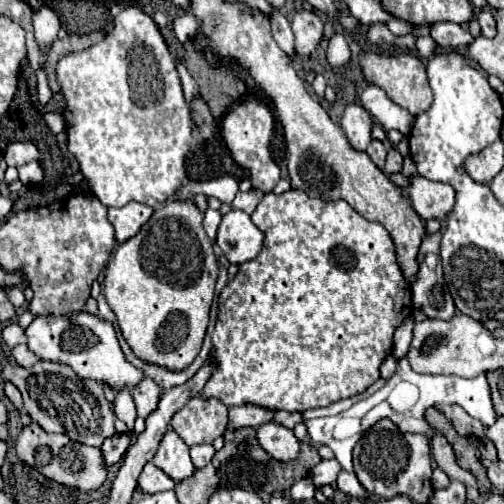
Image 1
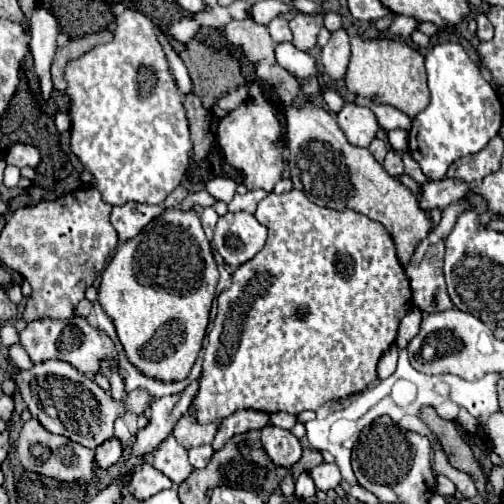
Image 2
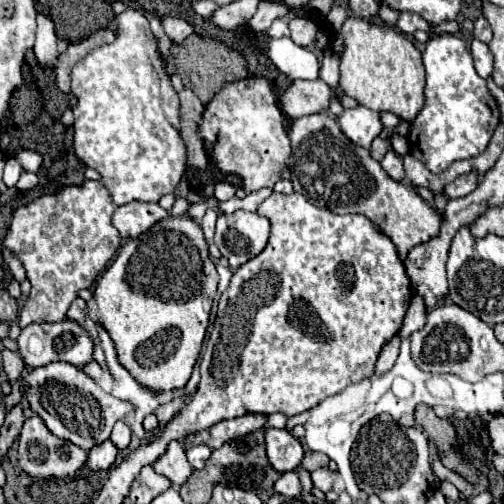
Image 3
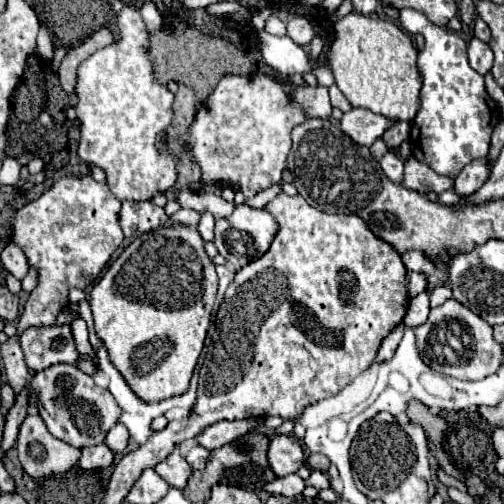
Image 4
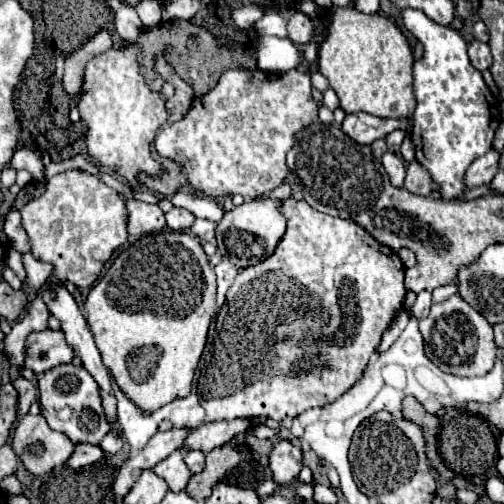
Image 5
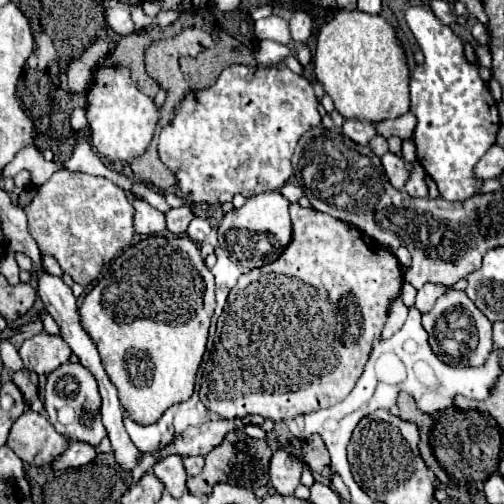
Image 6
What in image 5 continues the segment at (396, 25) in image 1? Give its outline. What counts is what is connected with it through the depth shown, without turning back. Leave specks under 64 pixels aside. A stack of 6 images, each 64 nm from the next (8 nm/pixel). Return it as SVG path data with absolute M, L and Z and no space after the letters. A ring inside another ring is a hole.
M406 8L402 10L404 26L422 42L424 56L422 60L414 62L414 98L416 98L416 110L412 112L412 132L410 138L416 146L416 160L430 172L430 176L438 182L442 198L451 200L466 192L464 186L464 172L472 164L472 160L480 158L484 152L492 148L494 132L500 124L500 108L498 98L490 92L490 88L484 84L482 74L472 66L468 58L468 44L462 40L462 36L450 28L440 26L434 20L430 20L422 10Z

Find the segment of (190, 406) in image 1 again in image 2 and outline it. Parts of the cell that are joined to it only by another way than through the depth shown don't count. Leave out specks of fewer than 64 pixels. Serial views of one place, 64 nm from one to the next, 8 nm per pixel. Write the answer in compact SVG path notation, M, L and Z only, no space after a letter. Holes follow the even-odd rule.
M192 412L182 414L182 418L176 422L174 426L174 436L176 440L184 446L184 448L194 448L194 446L202 446L202 444L210 444L214 440L214 434L218 430L220 420L212 422L212 424L198 424L192 418Z

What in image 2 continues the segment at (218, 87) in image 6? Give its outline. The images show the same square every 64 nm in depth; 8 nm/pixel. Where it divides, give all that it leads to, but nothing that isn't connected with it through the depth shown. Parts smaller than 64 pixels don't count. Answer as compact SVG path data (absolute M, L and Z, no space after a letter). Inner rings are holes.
M252 82L226 92L218 98L214 108L210 110L210 116L222 156L232 168L242 172L244 186L248 190L262 188L266 192L272 192L284 170L284 142L278 110L266 100L262 86L258 82Z

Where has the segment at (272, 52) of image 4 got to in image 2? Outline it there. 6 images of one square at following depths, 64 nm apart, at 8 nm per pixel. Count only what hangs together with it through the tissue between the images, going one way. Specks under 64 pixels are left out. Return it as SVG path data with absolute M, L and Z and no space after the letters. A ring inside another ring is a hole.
M292 42L276 44L276 62L284 70L292 72L294 78L312 78L320 74L316 58L310 52L298 50Z

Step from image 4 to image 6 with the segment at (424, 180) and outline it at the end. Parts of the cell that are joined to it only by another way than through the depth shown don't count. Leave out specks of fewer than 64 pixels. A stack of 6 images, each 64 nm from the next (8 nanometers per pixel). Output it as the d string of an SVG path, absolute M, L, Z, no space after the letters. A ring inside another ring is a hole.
M414 162L414 170L404 186L404 190L412 196L412 198L426 198L428 196L428 186L424 182L424 168L420 164Z

